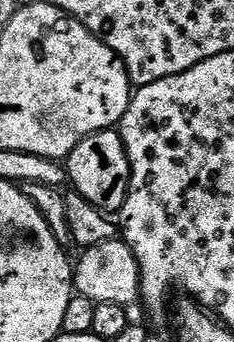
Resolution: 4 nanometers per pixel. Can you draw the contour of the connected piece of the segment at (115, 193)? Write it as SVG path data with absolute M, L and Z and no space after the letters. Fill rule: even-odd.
M117 129L101 130L80 140L64 165L73 193L84 196L88 204L94 204L111 216L121 211L124 200L130 195L130 161Z

